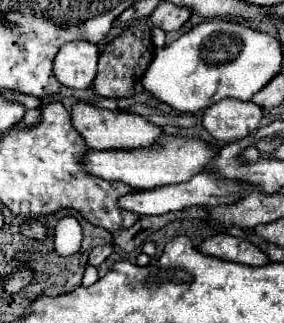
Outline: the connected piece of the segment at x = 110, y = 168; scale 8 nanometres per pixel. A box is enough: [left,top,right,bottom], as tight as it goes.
[83,134,215,190]

